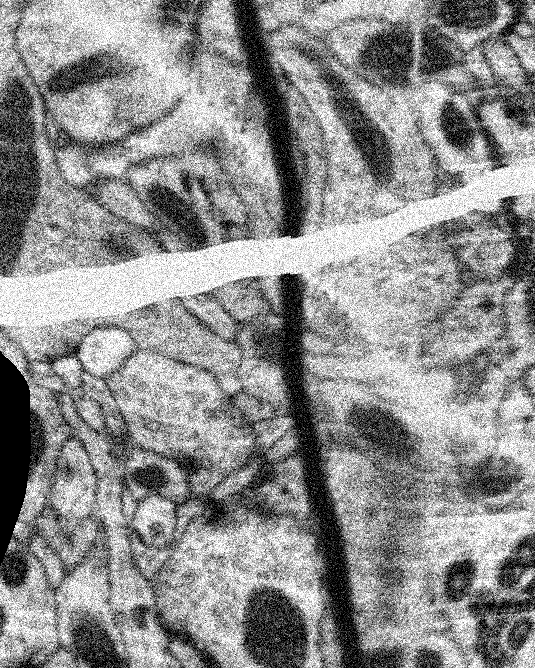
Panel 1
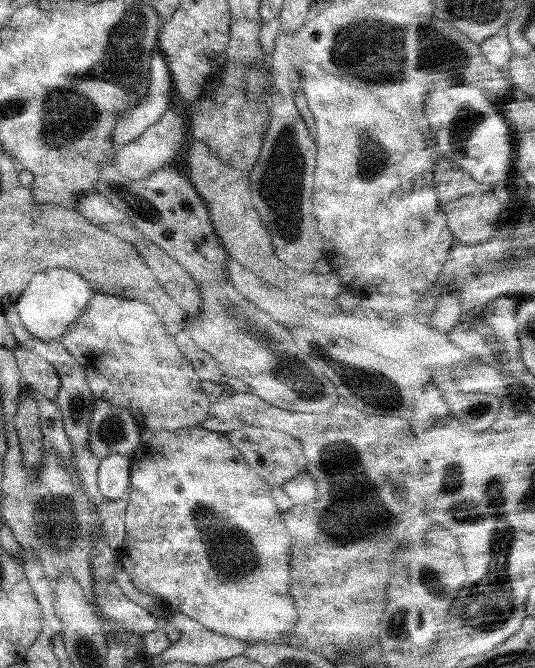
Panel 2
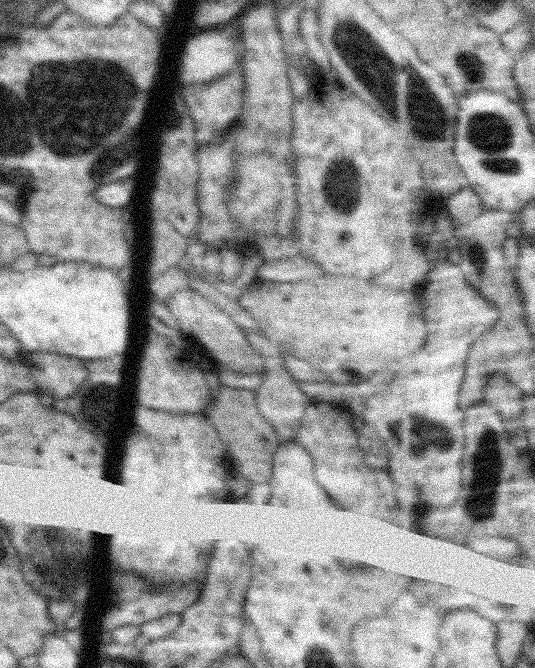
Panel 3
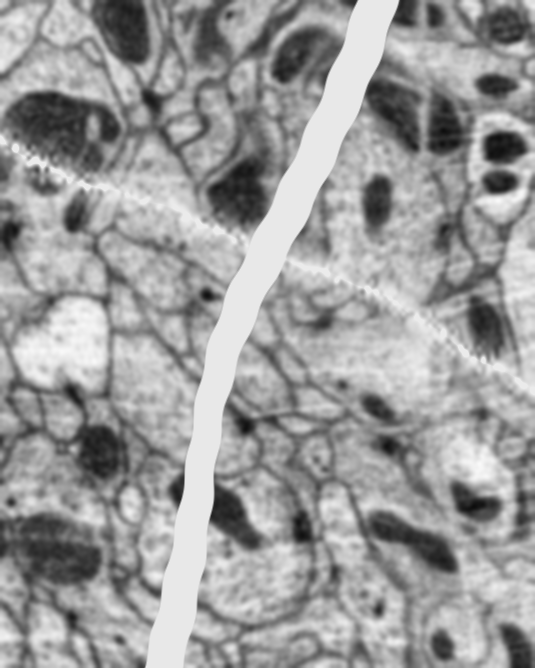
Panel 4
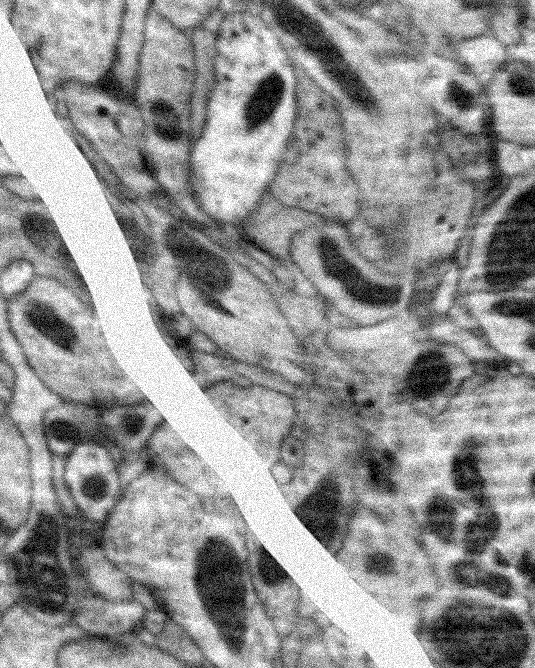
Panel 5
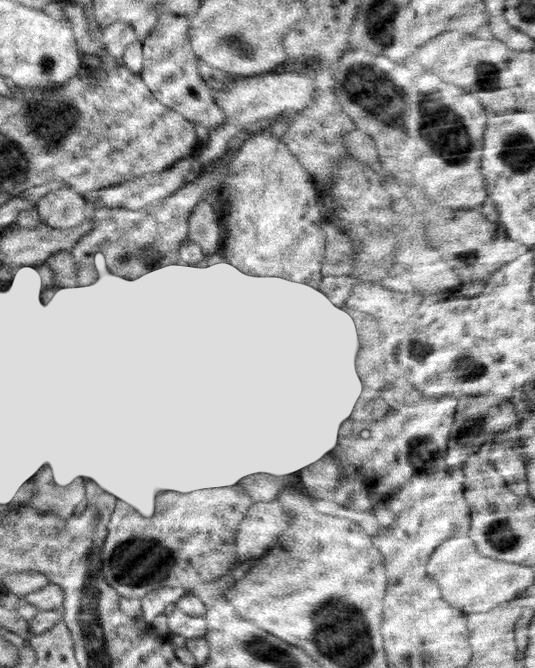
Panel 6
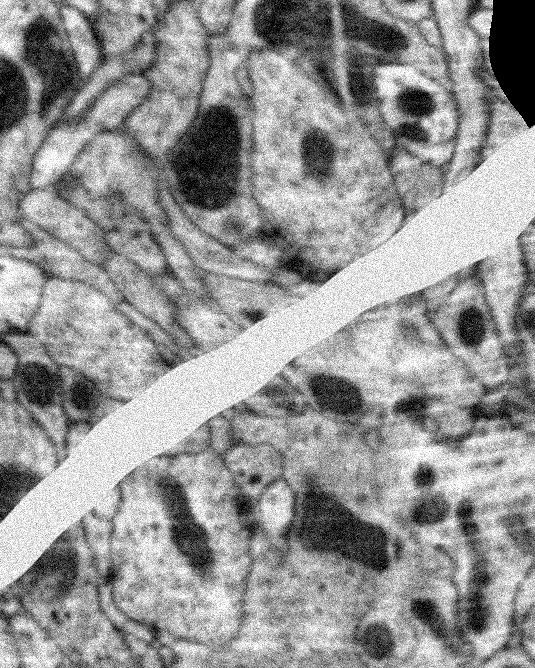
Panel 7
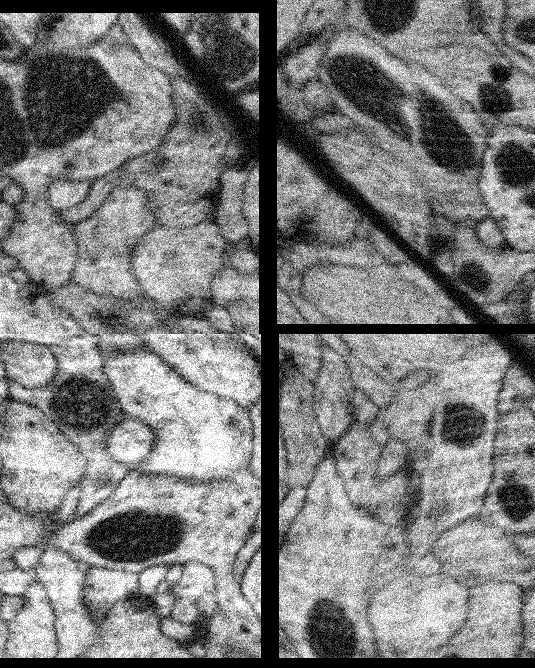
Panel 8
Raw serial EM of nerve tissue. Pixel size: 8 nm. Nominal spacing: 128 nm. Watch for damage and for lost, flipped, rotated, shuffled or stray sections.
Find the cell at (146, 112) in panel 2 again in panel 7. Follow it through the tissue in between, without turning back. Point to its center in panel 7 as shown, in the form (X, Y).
(80, 30)

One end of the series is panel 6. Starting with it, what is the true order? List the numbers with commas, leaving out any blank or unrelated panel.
6, 8, 3, 4, 7, 2, 1, 5

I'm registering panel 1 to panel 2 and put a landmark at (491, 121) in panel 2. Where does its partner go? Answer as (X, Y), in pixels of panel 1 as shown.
(493, 139)

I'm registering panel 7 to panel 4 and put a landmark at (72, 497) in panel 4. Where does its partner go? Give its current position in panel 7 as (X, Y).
(22, 445)

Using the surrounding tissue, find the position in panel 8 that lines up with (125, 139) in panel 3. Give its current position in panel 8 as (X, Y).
(99, 140)

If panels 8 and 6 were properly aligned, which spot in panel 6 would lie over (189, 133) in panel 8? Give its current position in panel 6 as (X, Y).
(173, 153)

